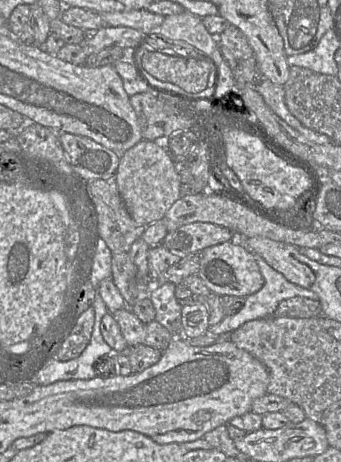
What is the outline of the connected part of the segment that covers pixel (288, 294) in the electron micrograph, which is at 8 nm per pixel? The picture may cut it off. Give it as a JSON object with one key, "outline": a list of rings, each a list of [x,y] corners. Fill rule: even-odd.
{"outline":[[[255,256],[264,278],[264,286],[258,292],[247,296],[243,307],[237,313],[225,316],[218,325],[210,327],[208,332],[211,334],[231,333],[246,322],[271,318],[280,302],[289,298],[305,297],[319,300],[314,291],[289,282],[261,256]]]}

